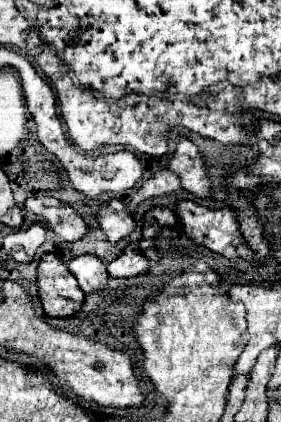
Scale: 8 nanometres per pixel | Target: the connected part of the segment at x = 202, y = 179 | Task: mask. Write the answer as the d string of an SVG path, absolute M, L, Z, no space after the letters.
M179 137L177 149L165 167L181 179L183 189L187 189L189 193L197 197L211 195L211 181L207 179L207 173L203 169L201 155L187 137Z

